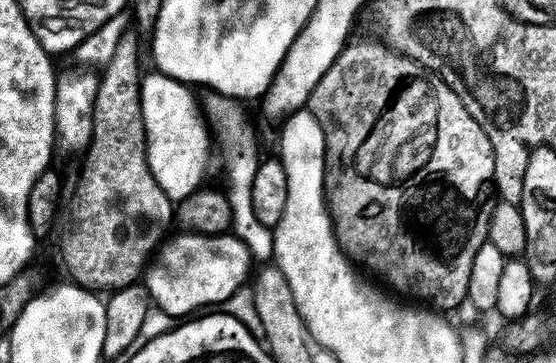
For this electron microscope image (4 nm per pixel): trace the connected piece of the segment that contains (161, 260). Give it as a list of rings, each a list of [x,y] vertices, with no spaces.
[[[180,234],[177,240],[169,239],[159,249],[146,272],[146,287],[153,305],[173,318],[188,318],[201,310],[211,309],[208,308],[211,304],[226,303],[247,282],[252,272],[251,250],[234,237],[232,234]]]

